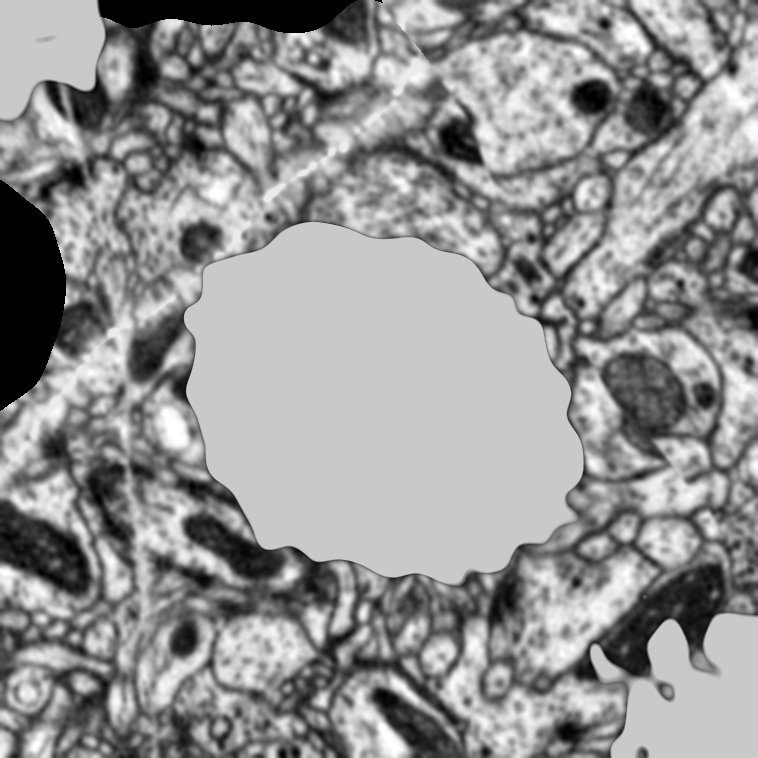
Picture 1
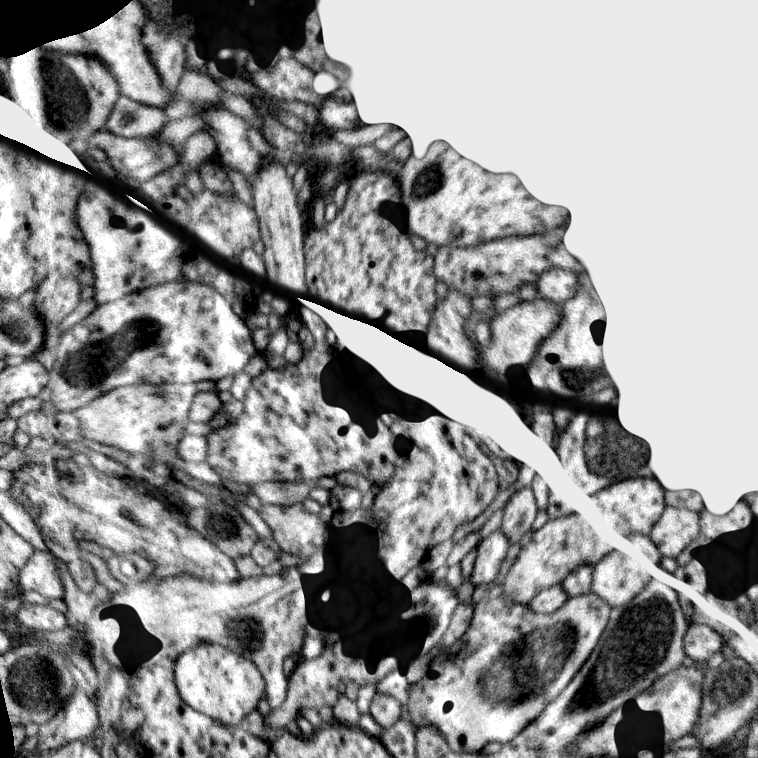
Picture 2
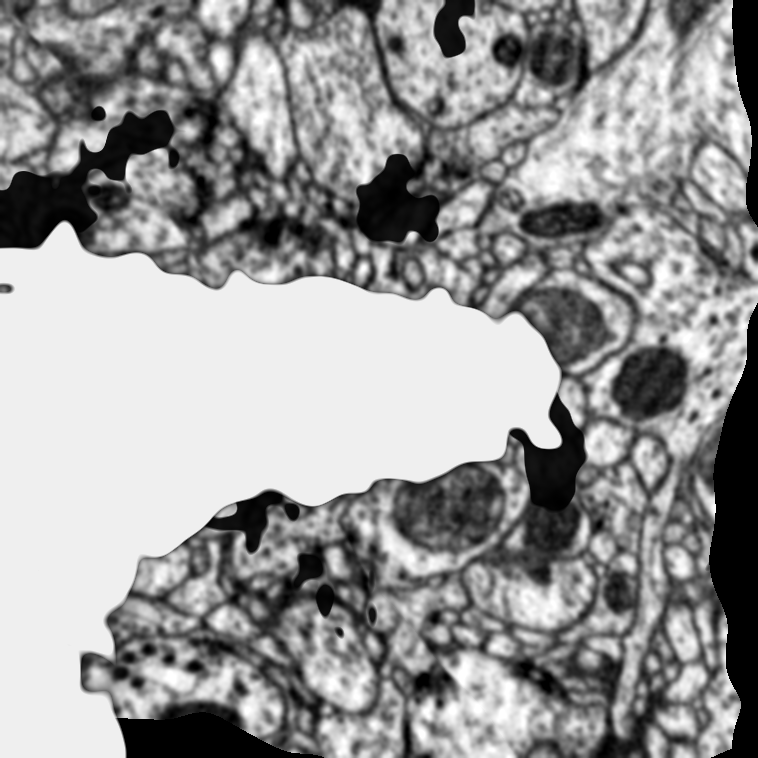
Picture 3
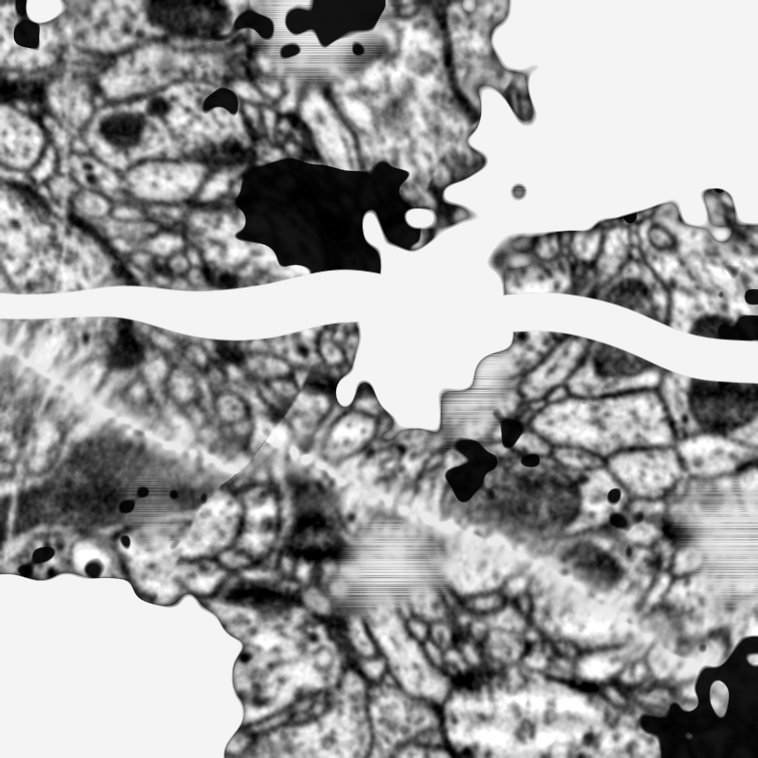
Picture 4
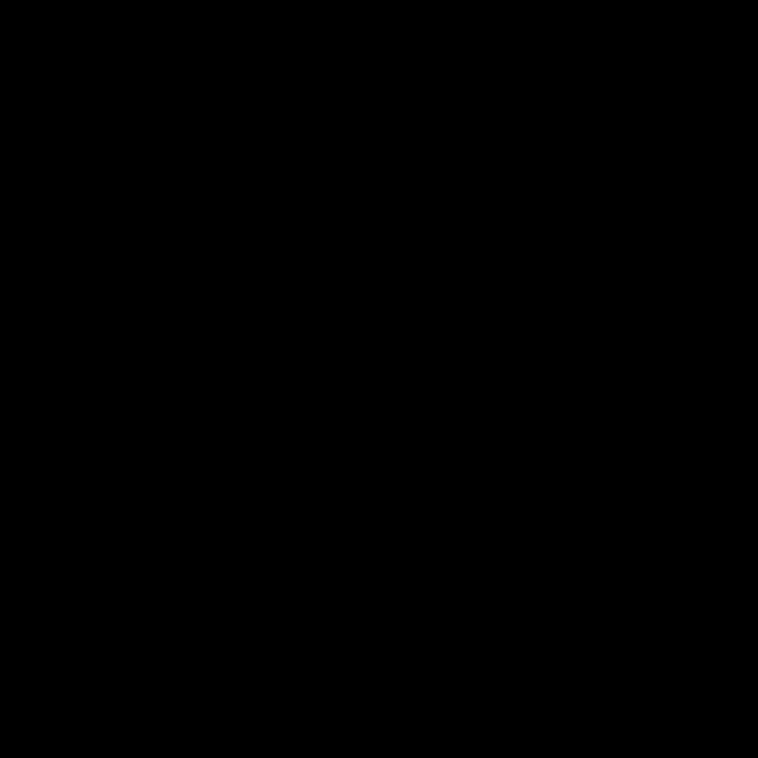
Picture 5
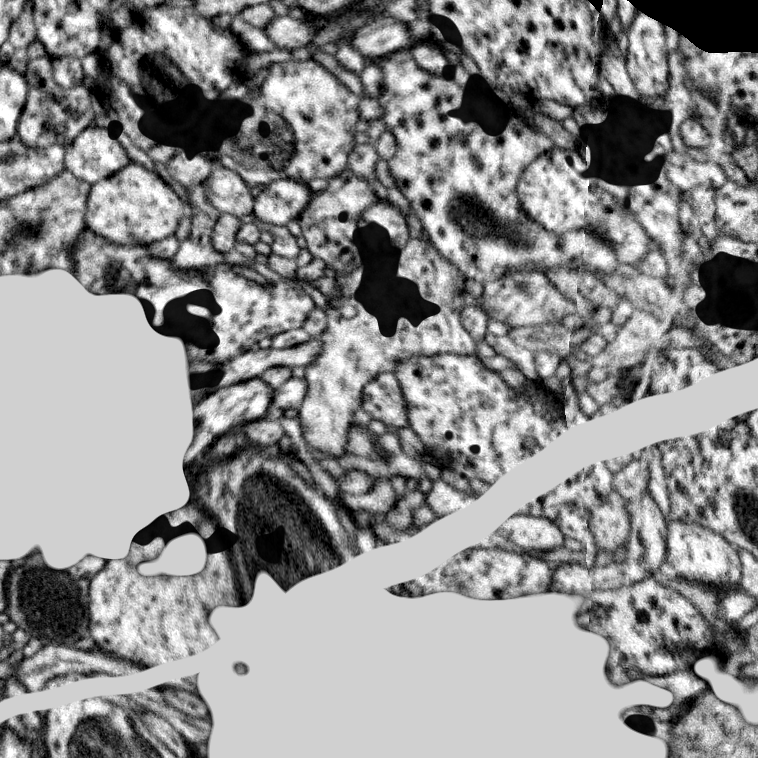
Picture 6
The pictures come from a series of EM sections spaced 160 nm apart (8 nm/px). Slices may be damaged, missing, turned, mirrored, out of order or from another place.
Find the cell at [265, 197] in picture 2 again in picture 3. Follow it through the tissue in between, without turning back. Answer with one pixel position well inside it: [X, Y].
[260, 97]

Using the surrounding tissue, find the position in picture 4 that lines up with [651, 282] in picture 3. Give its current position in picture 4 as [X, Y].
[681, 248]

